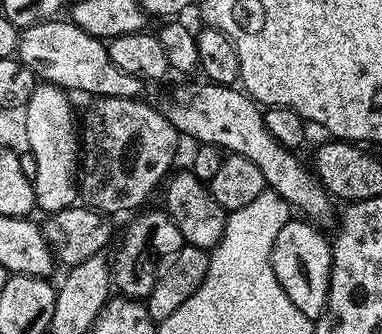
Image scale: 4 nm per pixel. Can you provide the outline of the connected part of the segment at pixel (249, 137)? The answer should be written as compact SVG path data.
M207 81L200 83L178 88L174 100L165 106L165 115L181 136L190 137L199 144L214 144L226 153L246 157L261 170L265 186L282 196L291 208L300 209L303 216L314 221L328 218L334 206L331 196L315 174L295 156L297 154L270 135L259 104L239 88Z

